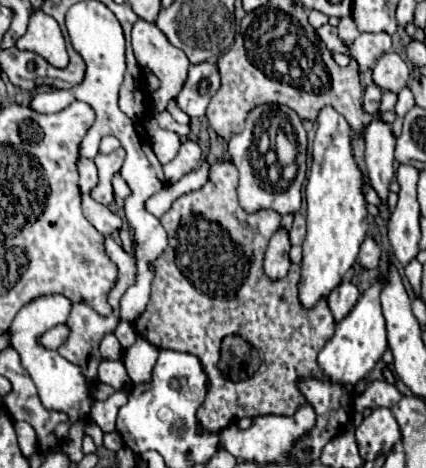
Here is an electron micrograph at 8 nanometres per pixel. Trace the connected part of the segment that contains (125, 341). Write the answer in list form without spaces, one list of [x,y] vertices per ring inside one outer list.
[[[125,320],[117,326],[115,336],[117,336],[117,340],[121,342],[123,348],[129,348],[129,346],[137,340],[137,336],[135,336],[135,328],[131,328],[131,322],[125,322]]]

